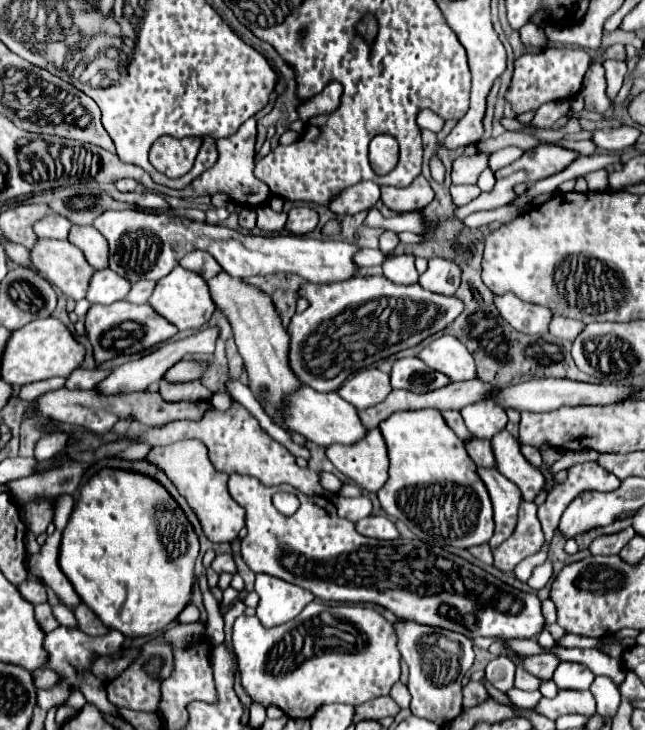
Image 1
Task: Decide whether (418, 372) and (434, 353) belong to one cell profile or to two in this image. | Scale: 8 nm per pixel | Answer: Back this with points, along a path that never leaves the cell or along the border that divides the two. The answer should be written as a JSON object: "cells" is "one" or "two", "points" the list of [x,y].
{"cells":"two","points":[[416,357],[418,359],[421,359],[430,369],[433,369],[434,371],[439,371],[440,373],[447,375],[447,378],[450,378],[451,382]]}

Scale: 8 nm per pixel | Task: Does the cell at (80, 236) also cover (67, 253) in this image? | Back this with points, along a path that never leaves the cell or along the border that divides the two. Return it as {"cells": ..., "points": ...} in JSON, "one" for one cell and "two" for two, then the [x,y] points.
{"cells":"two","points":[[67,240],[70,243],[72,243],[72,245],[78,247],[80,251],[82,251],[82,253],[85,255],[86,261],[95,270]]}

